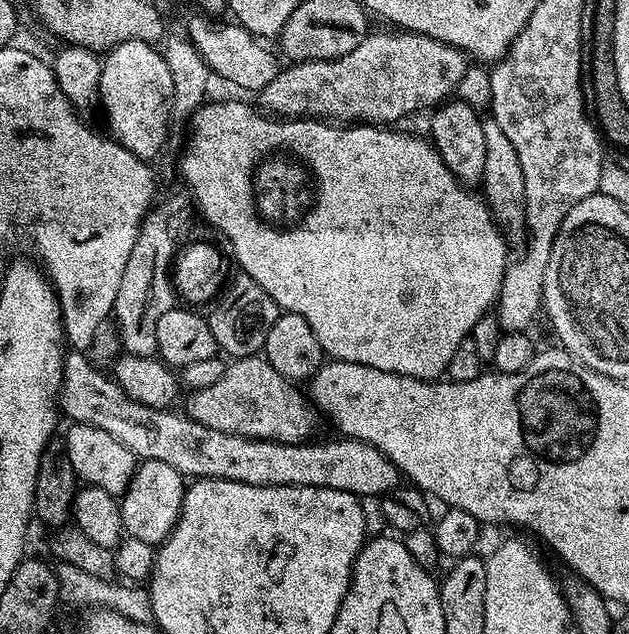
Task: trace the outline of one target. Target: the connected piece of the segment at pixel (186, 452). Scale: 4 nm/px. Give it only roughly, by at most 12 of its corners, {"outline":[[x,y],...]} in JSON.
{"outline":[[65,352],[59,411],[184,477],[380,497],[399,483],[362,439],[276,443],[123,393]]}

